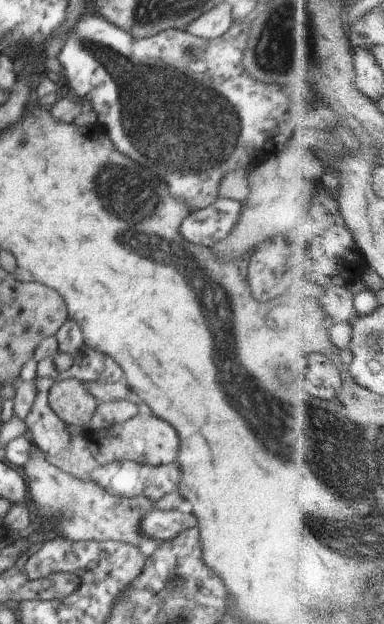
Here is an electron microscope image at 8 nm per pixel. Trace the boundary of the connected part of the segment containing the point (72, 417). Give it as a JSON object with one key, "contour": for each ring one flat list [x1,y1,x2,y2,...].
{"contour":[[68,378,52,383,48,394,50,407,68,425,85,425,98,407,98,400,80,380]]}

